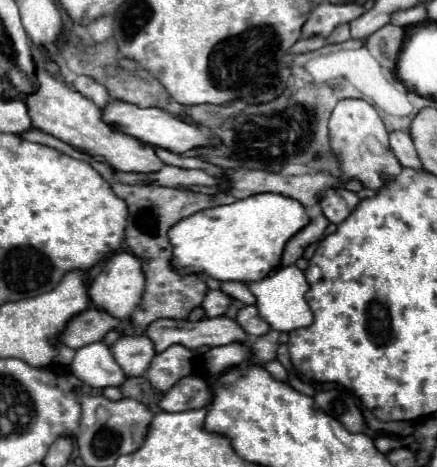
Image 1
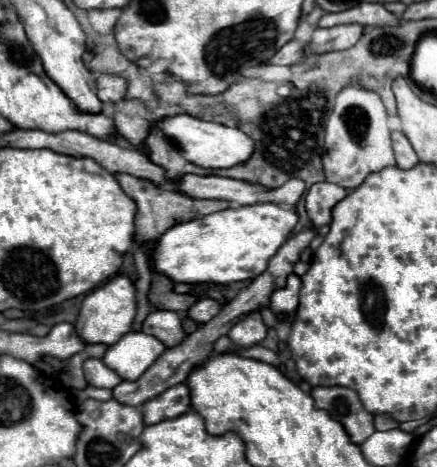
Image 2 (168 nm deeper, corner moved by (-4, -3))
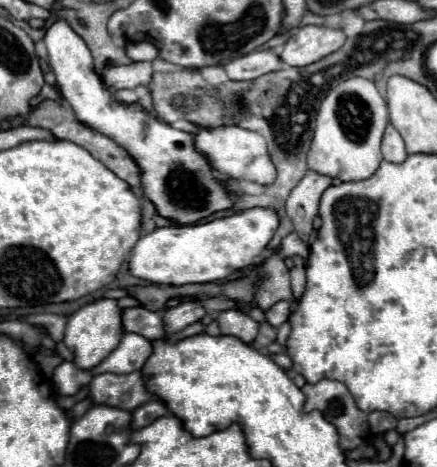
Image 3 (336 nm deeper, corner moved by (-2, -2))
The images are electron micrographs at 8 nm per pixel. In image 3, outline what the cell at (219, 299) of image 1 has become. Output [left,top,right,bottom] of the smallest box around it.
[164,300,206,334]

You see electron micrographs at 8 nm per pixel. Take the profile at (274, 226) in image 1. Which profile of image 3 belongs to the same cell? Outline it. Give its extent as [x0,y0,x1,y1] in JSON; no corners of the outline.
[130,208,278,284]

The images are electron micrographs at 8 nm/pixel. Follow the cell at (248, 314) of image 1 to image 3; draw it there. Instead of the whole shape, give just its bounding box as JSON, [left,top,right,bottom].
[218,310,258,344]

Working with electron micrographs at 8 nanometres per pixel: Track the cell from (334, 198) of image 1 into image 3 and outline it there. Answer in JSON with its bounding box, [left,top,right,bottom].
[286,170,332,236]

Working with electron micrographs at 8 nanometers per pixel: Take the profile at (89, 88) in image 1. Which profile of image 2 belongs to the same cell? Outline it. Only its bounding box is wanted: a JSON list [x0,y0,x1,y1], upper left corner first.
[96,73,126,103]

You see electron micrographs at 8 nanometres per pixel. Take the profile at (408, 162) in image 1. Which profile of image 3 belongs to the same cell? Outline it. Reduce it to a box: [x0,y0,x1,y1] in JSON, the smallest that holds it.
[382,126,408,162]

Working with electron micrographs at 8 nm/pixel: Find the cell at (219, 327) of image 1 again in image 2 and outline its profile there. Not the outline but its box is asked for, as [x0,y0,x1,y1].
[142,309,186,347]

